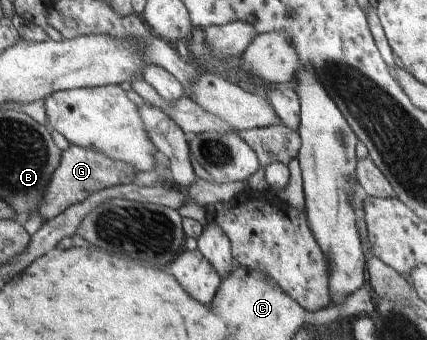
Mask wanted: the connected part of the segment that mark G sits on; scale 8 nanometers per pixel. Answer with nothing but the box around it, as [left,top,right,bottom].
[41,145,137,220]

